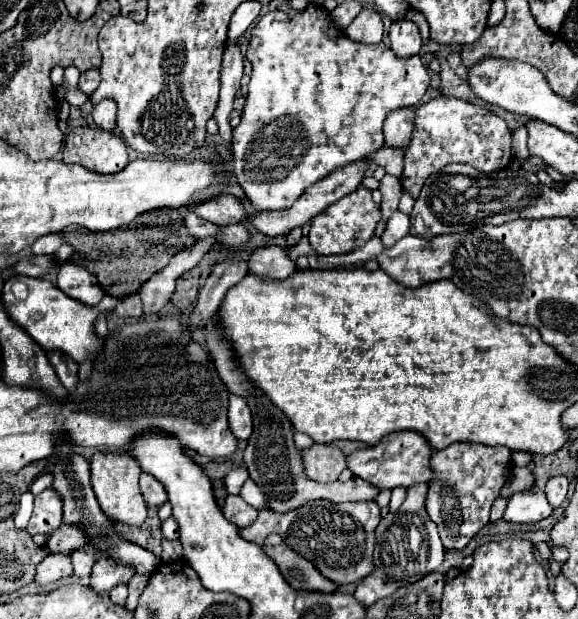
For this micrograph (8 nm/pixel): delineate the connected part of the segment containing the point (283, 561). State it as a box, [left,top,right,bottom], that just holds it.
[263,543,339,593]

